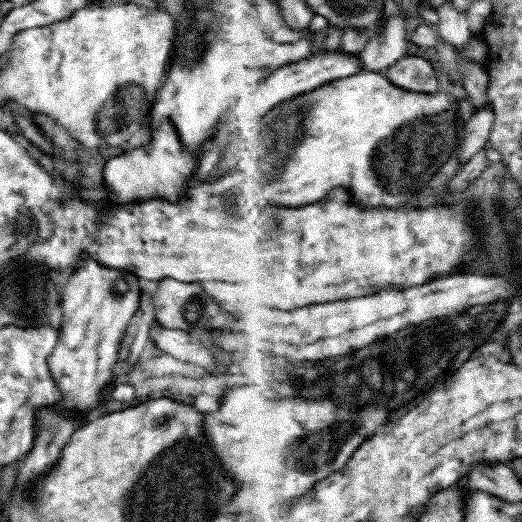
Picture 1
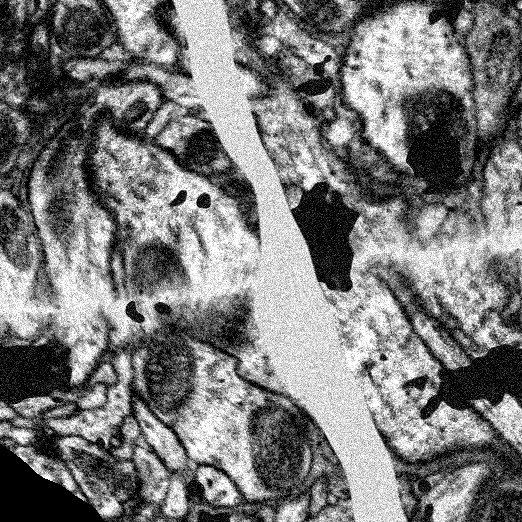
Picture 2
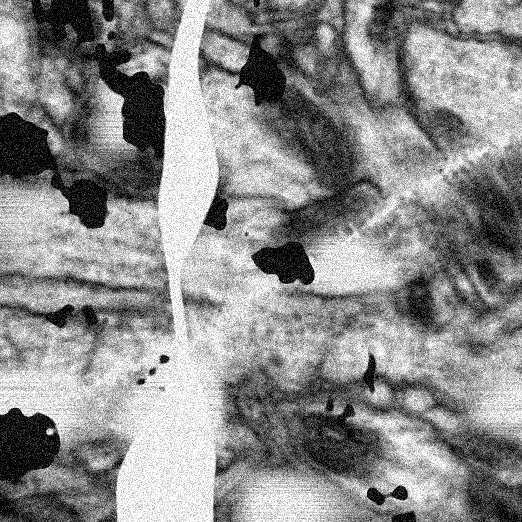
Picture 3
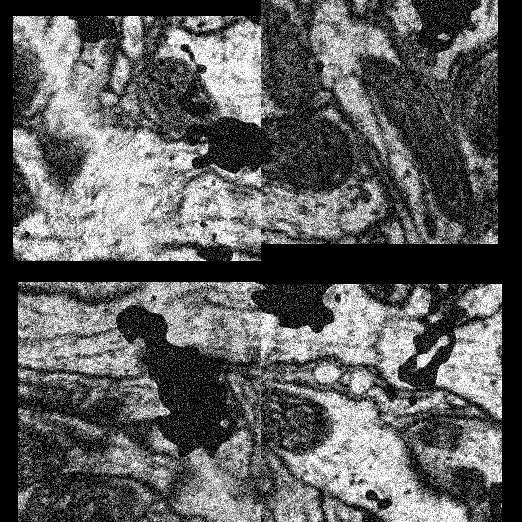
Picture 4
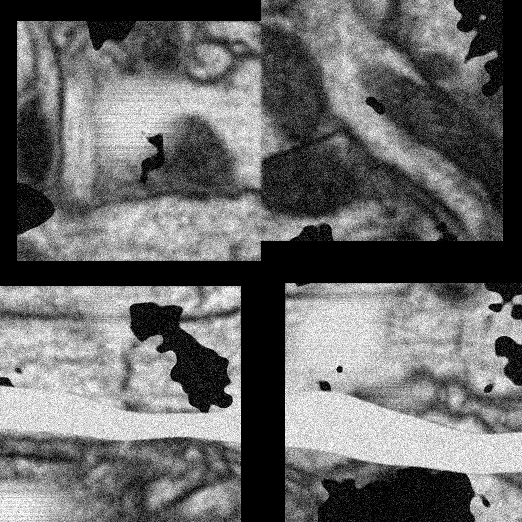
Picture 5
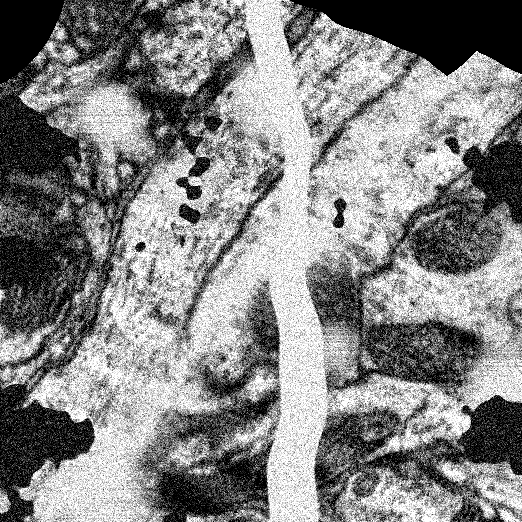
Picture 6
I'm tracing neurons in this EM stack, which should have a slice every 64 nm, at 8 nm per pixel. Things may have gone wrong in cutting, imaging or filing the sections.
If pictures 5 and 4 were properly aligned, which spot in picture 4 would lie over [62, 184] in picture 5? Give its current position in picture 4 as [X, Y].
[50, 105]

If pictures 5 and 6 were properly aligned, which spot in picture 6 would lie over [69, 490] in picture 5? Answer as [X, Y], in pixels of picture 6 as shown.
[209, 37]

